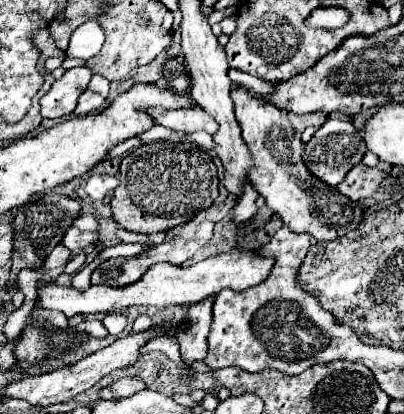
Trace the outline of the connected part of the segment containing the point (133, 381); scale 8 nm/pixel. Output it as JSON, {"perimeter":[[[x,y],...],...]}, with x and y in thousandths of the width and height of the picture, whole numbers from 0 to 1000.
{"perimeter":[[[302,913],[302,918],[282,918],[267,932],[248,937],[248,957],[252,961],[307,961],[307,957],[327,957],[342,942],[361,937],[361,928],[347,913]]]}

